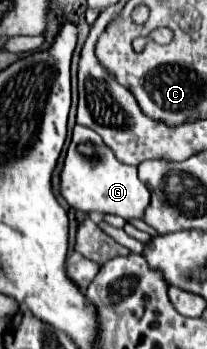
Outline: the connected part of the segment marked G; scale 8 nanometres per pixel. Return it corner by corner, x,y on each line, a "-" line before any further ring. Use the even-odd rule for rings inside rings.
82,125
74,127
74,135
60,171
60,193
70,207
84,213
114,213
124,219
142,219
150,203
148,187
138,179
136,167
120,163
114,153
104,145
102,137

